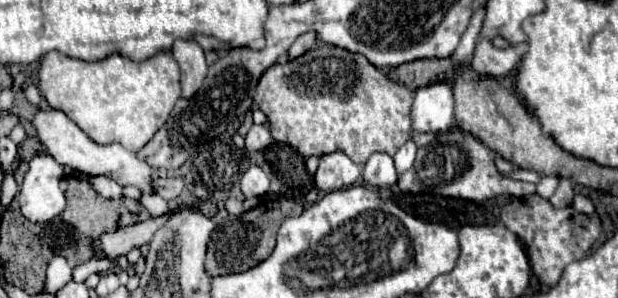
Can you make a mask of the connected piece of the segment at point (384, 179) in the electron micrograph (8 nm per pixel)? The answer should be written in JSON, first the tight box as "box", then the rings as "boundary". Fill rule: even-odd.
{"box":[364,152,398,188],"boundary":[[[384,152],[372,154],[364,166],[364,180],[370,186],[380,186],[380,188],[394,186],[398,180],[398,172],[394,168],[392,156],[388,156]]]}

